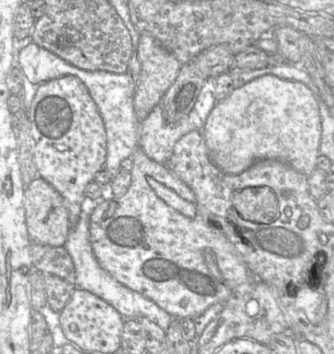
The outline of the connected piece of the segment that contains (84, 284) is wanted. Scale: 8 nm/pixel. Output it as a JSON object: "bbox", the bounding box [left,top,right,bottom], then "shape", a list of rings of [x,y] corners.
{"bbox":[64,197,174,331],"shape":[[[85,197],[82,203],[82,212],[79,221],[76,226],[70,230],[64,245],[74,263],[77,288],[88,290],[96,294],[111,304],[125,319],[147,318],[167,331],[174,318],[151,299],[118,282],[102,268],[97,260],[90,240],[90,216],[96,202],[98,201]]]}

